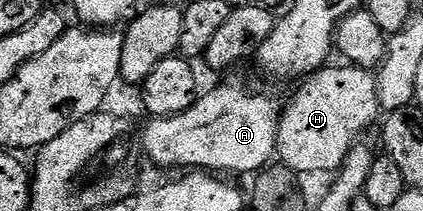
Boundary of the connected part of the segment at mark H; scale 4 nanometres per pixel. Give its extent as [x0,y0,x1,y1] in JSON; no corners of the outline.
[276,63,382,174]

